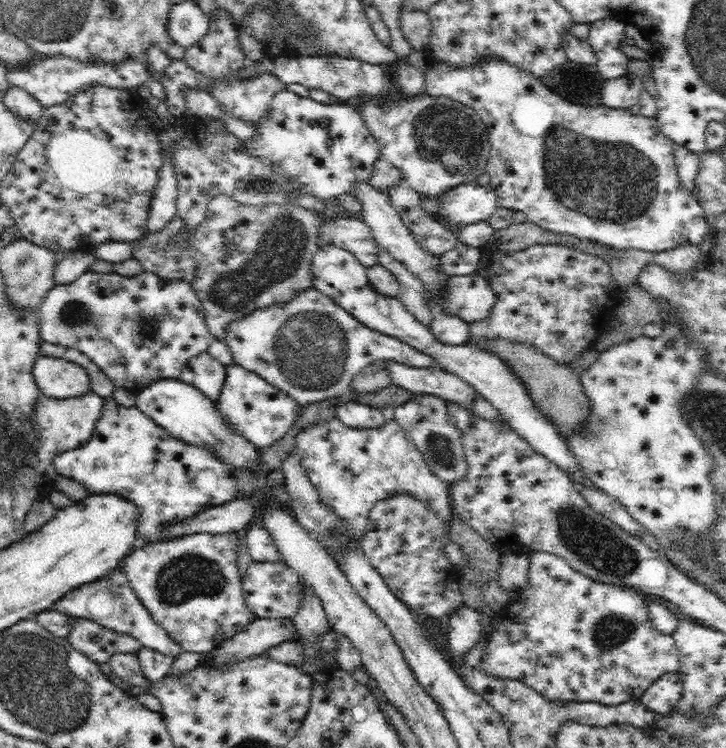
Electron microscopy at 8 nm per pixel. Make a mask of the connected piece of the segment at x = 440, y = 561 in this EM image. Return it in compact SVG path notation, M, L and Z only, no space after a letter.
M396 492L376 501L369 512L368 526L360 545L392 594L404 602L418 620L439 620L456 614L465 606L459 585L459 567L452 564L443 551L448 540L448 530L427 507L427 502L405 492Z

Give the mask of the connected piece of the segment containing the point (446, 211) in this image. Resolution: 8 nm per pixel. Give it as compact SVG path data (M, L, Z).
M472 181L456 186L444 194L444 198L439 200L439 216L459 226L476 225L490 218L497 206L492 187L484 188Z

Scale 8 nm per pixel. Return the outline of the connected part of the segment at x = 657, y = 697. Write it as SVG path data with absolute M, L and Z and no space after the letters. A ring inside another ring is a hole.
M678 672L664 674L648 686L640 702L660 715L666 715L676 708L682 696L682 678Z

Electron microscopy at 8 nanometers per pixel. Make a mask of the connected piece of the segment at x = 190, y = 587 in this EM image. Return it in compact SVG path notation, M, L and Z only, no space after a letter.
M240 532L226 534L186 534L168 540L158 540L138 544L124 558L120 568L126 573L130 587L136 597L148 610L152 619L176 642L183 652L206 653L219 647L233 638L238 632L244 631L256 616L246 604L238 570L237 556L240 544Z

